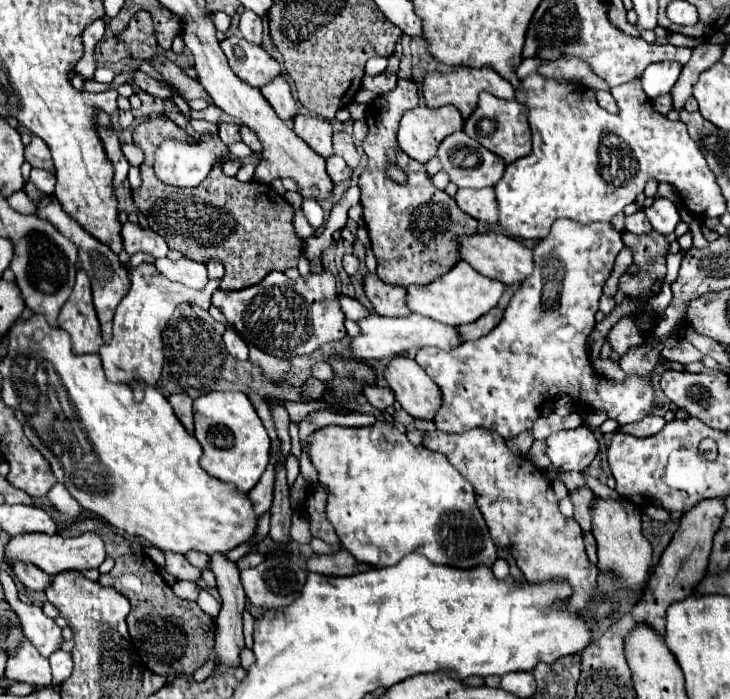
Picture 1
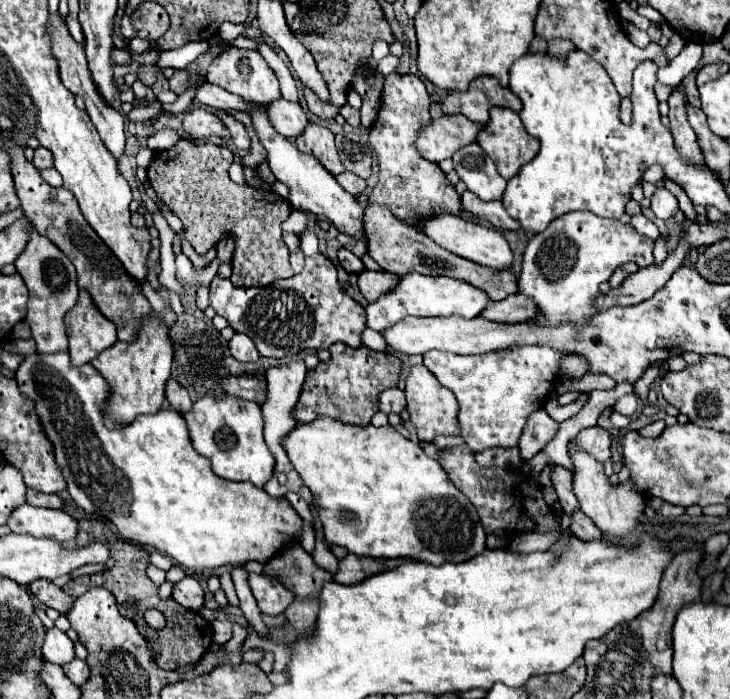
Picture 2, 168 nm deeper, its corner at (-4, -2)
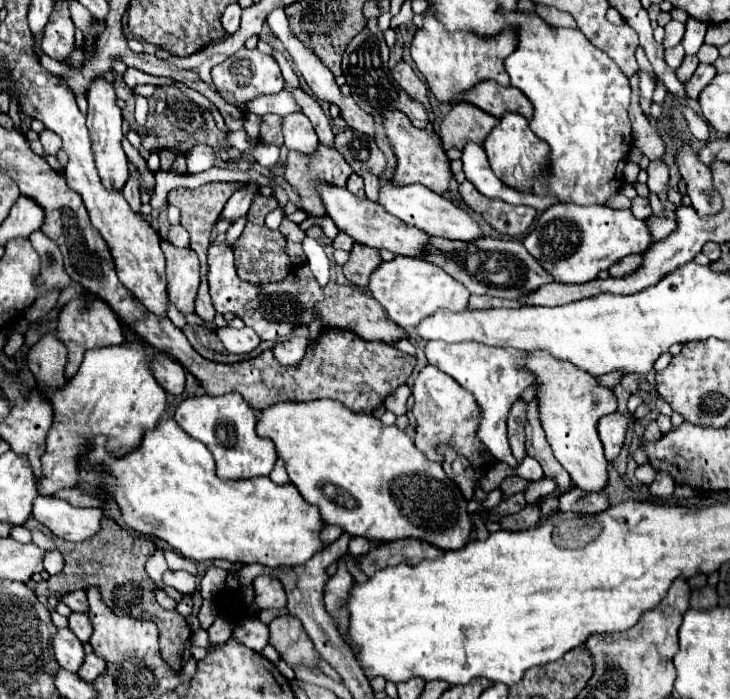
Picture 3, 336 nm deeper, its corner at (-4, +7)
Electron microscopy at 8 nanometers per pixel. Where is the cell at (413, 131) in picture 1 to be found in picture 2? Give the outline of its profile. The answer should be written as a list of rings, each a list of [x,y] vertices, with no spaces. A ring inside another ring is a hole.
[[[442,115],[420,129],[416,149],[424,159],[438,163],[452,157],[462,145],[474,141],[480,129],[480,123],[474,123],[464,115]]]

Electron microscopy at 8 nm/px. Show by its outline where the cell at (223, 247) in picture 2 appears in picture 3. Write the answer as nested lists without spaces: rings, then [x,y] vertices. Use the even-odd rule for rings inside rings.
[[[246,182],[246,184],[244,184],[244,188],[240,188],[238,192],[234,192],[234,194],[230,196],[230,200],[226,202],[224,210],[222,210],[224,220],[234,222],[238,216],[246,214],[246,212],[248,212],[248,208],[250,208],[250,204],[252,204],[254,194],[258,192],[258,188],[260,188],[260,186],[258,186],[256,182]]]

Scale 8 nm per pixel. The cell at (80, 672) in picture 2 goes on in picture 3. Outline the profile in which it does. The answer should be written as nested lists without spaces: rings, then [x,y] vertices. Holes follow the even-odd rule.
[[[88,654],[86,660],[84,660],[84,664],[82,664],[82,668],[78,670],[78,674],[86,682],[94,682],[104,672],[104,668],[106,668],[106,662],[102,658],[98,658],[96,654]]]

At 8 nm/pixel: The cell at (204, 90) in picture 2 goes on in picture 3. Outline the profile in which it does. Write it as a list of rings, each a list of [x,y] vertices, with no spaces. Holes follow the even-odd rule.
[[[286,90],[274,94],[274,96],[258,96],[256,100],[252,100],[252,104],[248,106],[250,112],[254,114],[280,114],[280,116],[288,116],[292,112],[298,112],[298,106],[294,102],[294,96]]]

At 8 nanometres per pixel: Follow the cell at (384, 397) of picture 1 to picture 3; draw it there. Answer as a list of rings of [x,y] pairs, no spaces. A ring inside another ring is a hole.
[[[404,384],[402,388],[396,388],[396,390],[386,398],[386,402],[384,402],[386,410],[394,412],[396,416],[406,414],[406,400],[408,400],[408,396],[410,396],[410,388],[408,388],[406,384]]]

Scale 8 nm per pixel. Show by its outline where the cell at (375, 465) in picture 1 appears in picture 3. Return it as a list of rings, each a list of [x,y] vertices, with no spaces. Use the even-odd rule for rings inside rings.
[[[322,398],[322,400],[312,400],[312,402],[278,402],[274,406],[268,406],[266,410],[262,410],[258,414],[256,420],[256,434],[260,438],[270,438],[276,446],[278,458],[284,460],[290,482],[296,484],[298,492],[310,502],[316,504],[320,508],[322,518],[326,520],[326,524],[338,524],[344,528],[344,532],[352,534],[352,536],[364,536],[364,538],[372,538],[372,540],[380,540],[380,542],[392,542],[392,540],[400,540],[400,538],[418,538],[418,540],[426,540],[442,550],[460,550],[466,546],[470,534],[472,534],[472,518],[466,512],[466,500],[464,496],[458,492],[458,486],[446,478],[442,466],[438,462],[428,460],[422,452],[418,452],[418,448],[414,446],[412,438],[398,430],[396,426],[384,426],[378,418],[374,418],[372,414],[362,414],[362,412],[352,412],[350,408],[346,408],[342,402],[330,400],[330,398]]]

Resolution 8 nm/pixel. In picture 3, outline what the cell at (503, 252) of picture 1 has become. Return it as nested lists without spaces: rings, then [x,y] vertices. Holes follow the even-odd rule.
[[[380,178],[380,196],[378,196],[378,204],[392,216],[400,218],[406,224],[412,224],[420,230],[424,230],[428,236],[440,236],[440,238],[448,238],[448,240],[476,240],[482,236],[478,222],[474,222],[462,208],[454,206],[450,200],[446,200],[444,196],[432,192],[430,188],[422,186],[422,184],[410,184],[410,186],[392,186],[390,180]]]

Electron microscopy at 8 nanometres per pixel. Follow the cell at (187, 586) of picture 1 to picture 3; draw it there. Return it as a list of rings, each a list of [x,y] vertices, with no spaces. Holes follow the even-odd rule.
[[[166,570],[164,576],[162,576],[162,582],[166,586],[172,586],[176,588],[178,592],[182,594],[192,594],[196,590],[196,578],[192,574],[188,574],[186,570],[178,570],[178,572],[172,572],[172,570]]]

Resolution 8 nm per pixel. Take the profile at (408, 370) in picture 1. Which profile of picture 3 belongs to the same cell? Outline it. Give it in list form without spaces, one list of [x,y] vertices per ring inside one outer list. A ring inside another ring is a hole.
[[[430,364],[426,368],[420,370],[414,388],[412,388],[412,396],[416,398],[416,404],[412,408],[414,416],[416,416],[416,446],[420,452],[424,452],[428,456],[428,460],[436,460],[442,462],[444,458],[436,452],[438,444],[448,444],[452,446],[460,456],[464,456],[474,470],[486,470],[488,466],[496,464],[498,460],[486,450],[486,446],[480,444],[476,430],[480,424],[480,412],[478,412],[478,404],[474,402],[474,396],[470,396],[470,392],[458,388],[458,384],[454,384],[454,380],[450,380],[450,376],[444,376],[444,372],[438,372],[438,368],[430,368]]]

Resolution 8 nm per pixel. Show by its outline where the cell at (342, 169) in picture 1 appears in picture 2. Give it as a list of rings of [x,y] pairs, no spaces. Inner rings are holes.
[[[344,171],[344,173],[340,173],[338,177],[336,177],[336,181],[350,193],[350,195],[360,195],[362,191],[364,191],[364,187],[366,187],[366,183],[364,183],[364,179],[362,177],[358,177],[358,175],[354,175],[354,173],[350,173],[350,171]]]

